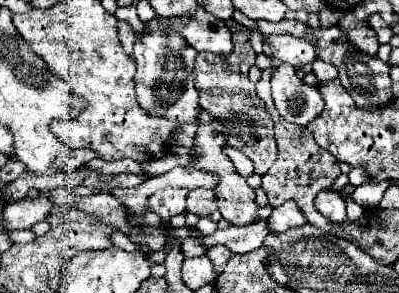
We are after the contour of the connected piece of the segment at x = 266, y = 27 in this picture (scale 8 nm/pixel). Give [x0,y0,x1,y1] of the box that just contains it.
[257,20,317,48]

